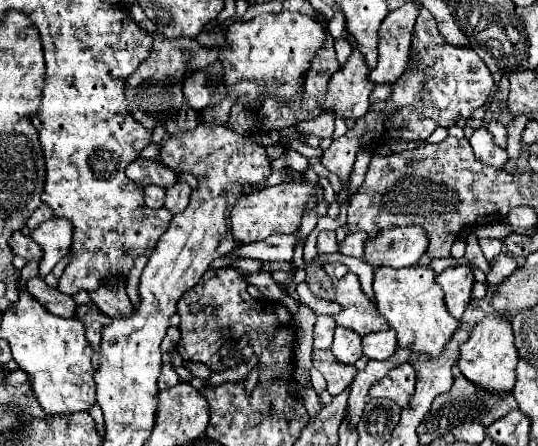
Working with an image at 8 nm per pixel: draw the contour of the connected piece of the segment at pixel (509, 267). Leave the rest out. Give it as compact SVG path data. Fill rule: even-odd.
M499 254L499 258L491 260L491 272L487 274L487 282L491 284L501 284L505 278L509 278L509 274L513 274L517 268L517 260L507 256L507 254Z

